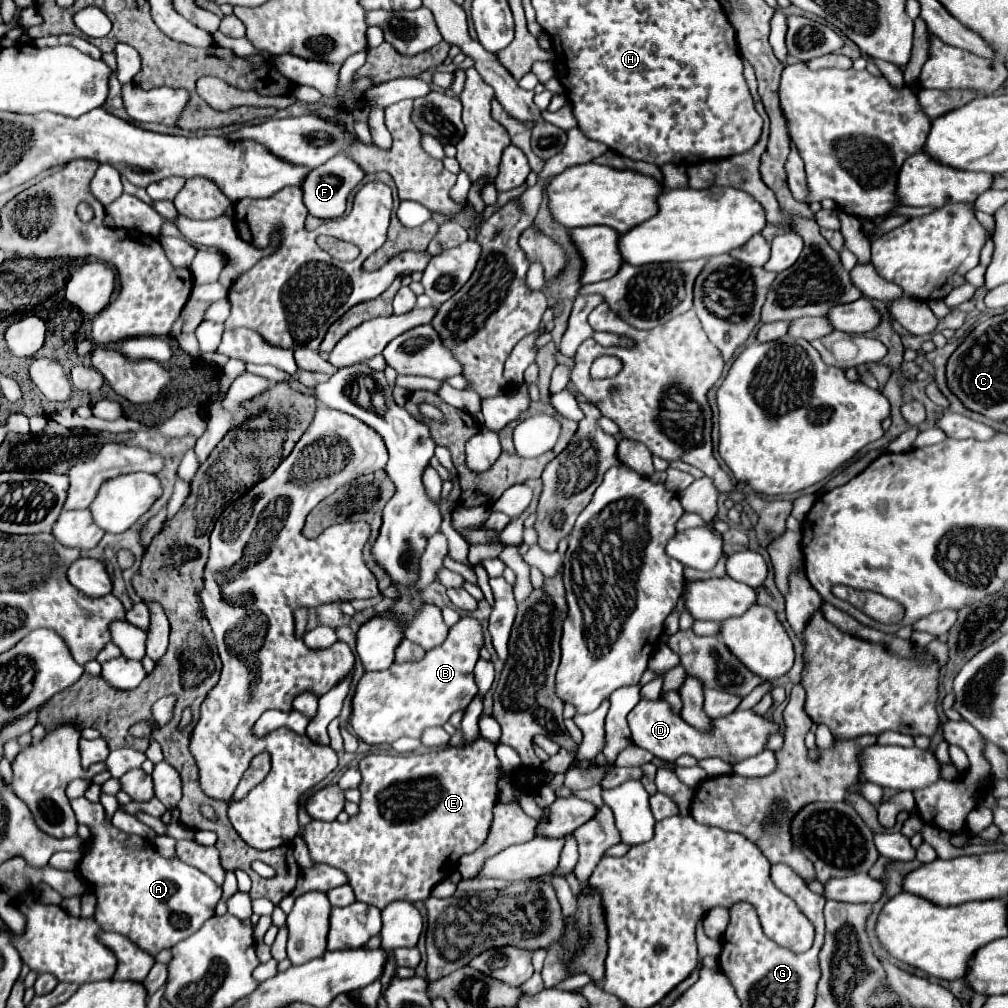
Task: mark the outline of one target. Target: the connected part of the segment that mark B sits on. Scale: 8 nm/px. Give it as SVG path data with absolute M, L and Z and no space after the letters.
M462 616L449 629L446 642L428 650L422 660L394 662L384 672L364 674L352 698L350 728L366 744L392 744L402 736L420 738L426 728L444 726L454 712L464 710L478 694L474 666L482 646L482 624L472 616Z

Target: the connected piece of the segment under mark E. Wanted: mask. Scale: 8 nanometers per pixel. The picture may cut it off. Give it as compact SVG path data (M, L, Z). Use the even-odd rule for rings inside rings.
M478 738L472 744L466 746L458 746L458 748L442 748L442 750L432 750L426 754L408 754L408 756L392 756L392 754L368 754L360 760L358 764L360 774L362 774L362 782L358 786L360 790L360 810L356 816L350 816L346 824L332 820L332 822L320 822L320 820L312 820L310 824L306 824L306 828L300 832L300 836L304 838L306 846L308 846L308 854L314 862L324 862L330 864L334 868L340 868L346 872L348 876L348 884L352 886L356 900L372 904L376 908L384 908L388 906L392 900L408 900L408 902L420 902L426 900L430 896L430 890L444 878L452 876L456 872L456 862L460 860L460 856L470 854L472 850L480 848L484 844L484 838L488 838L488 828L492 826L492 806L498 802L498 780L500 780L500 760L496 758L496 744L486 740L486 738Z

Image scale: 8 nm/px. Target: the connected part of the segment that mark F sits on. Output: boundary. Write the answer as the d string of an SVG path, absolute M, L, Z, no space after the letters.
M338 154L336 158L330 158L326 164L310 170L308 178L304 178L304 186L300 186L308 212L312 216L324 218L324 220L332 220L332 218L342 216L346 210L346 196L360 182L360 178L364 178L364 172L360 170L360 166L354 160L350 160L344 154Z

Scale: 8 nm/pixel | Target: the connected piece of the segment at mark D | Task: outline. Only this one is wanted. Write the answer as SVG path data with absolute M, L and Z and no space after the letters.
M662 698L650 702L650 700L640 700L636 704L636 708L632 708L632 712L628 714L628 726L632 730L632 742L648 752L652 752L656 758L662 760L670 760L674 762L678 756L682 754L692 754L696 760L708 758L708 756L718 756L730 765L760 754L766 744L768 744L768 736L770 734L778 734L780 726L774 720L766 720L764 716L756 716L756 712L752 710L742 710L742 712L734 712L734 720L722 720L718 726L716 722L712 732L698 732L694 730L690 724L686 724L680 716L676 716L670 708L670 704Z

